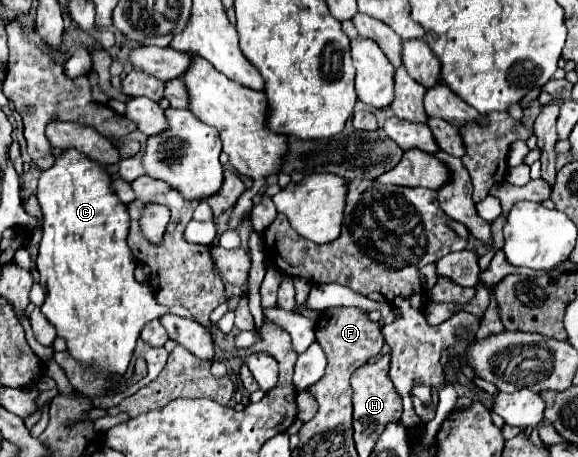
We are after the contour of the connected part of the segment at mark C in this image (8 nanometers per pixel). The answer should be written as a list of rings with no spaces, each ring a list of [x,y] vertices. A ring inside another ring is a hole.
[[[66,150],[56,158],[52,168],[42,172],[36,196],[44,214],[44,236],[36,260],[40,286],[46,290],[46,300],[40,310],[56,328],[56,334],[66,340],[66,350],[74,360],[92,372],[122,376],[130,364],[144,324],[166,312],[166,306],[160,306],[156,302],[152,286],[140,284],[134,278],[136,264],[126,244],[130,222],[126,206],[114,192],[110,192],[110,178],[104,168],[76,150]]]

